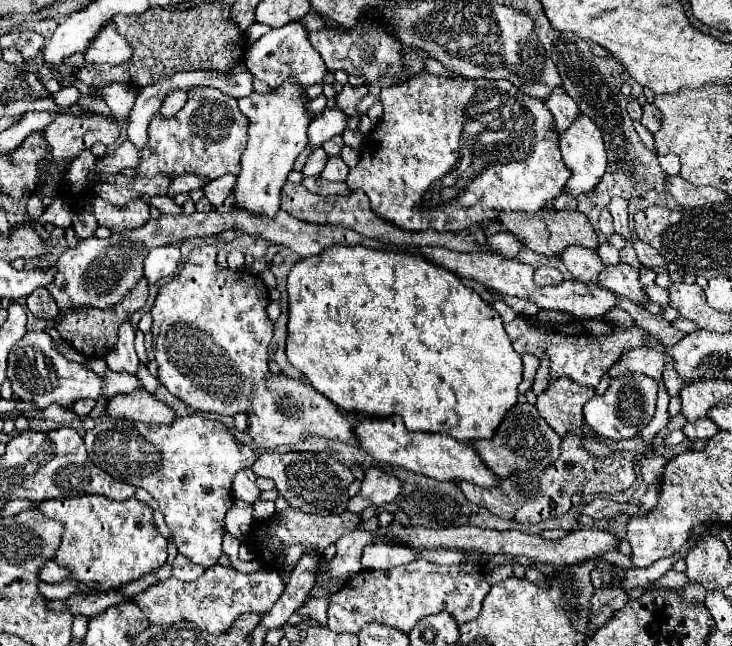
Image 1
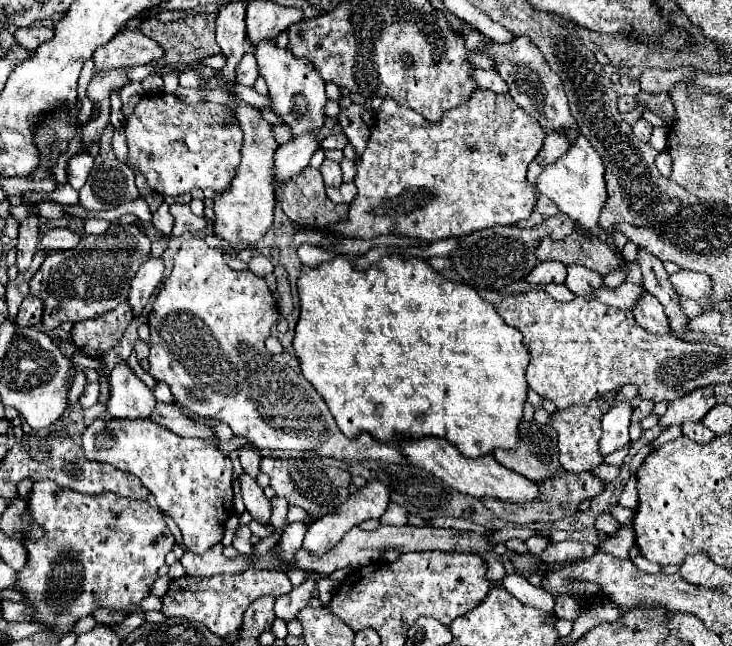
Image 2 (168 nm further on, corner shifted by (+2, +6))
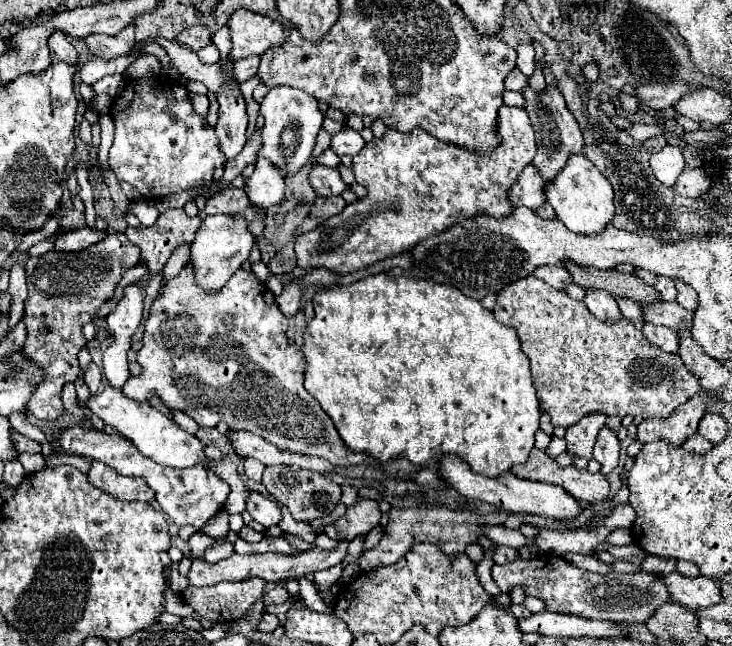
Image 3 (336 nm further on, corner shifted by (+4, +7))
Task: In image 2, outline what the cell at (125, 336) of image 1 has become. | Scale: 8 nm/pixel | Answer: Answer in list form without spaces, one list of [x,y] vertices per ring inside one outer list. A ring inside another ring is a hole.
[[[127,359],[119,361],[111,373],[111,399],[107,411],[117,419],[149,417],[155,407],[151,389],[133,373]]]

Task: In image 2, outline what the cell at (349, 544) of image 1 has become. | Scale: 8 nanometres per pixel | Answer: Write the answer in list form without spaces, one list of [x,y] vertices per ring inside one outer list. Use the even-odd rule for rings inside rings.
[[[305,571],[305,577],[307,579],[299,587],[295,587],[287,595],[281,595],[275,601],[275,617],[285,619],[285,621],[291,621],[291,619],[297,617],[297,611],[301,611],[303,607],[307,607],[309,599],[313,597],[313,591],[317,589],[317,581],[323,575],[315,575],[313,571]]]

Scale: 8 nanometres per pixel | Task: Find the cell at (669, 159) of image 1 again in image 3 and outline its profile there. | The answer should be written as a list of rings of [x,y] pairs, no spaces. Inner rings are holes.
[[[665,146],[663,150],[651,154],[649,164],[651,164],[651,170],[653,170],[655,178],[665,186],[673,186],[677,176],[685,170],[683,154],[675,146]]]

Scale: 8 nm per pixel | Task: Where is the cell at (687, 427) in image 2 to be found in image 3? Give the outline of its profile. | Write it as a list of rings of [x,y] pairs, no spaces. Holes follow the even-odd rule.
[[[693,434],[693,436],[683,444],[683,448],[685,448],[687,452],[691,452],[691,454],[705,454],[705,452],[709,452],[709,450],[713,448],[713,444],[707,442],[703,436]]]

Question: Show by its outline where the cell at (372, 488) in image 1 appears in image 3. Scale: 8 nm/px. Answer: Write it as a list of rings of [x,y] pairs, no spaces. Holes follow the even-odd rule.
[[[357,500],[353,508],[347,508],[347,512],[325,526],[327,536],[335,540],[347,540],[351,542],[357,536],[367,536],[381,520],[381,510],[375,500]]]

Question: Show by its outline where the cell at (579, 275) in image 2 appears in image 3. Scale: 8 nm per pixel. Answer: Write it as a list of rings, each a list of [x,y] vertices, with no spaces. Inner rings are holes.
[[[587,290],[587,296],[585,296],[585,304],[589,308],[589,312],[601,320],[601,322],[607,322],[607,324],[613,324],[617,320],[623,318],[623,312],[621,308],[617,306],[615,298],[605,292],[605,290]]]

